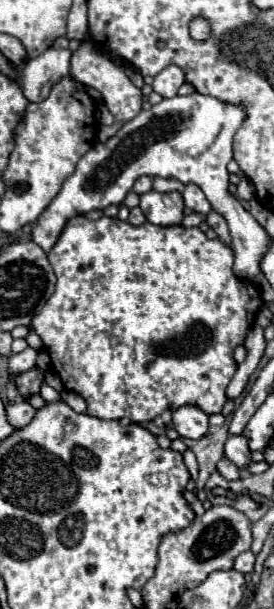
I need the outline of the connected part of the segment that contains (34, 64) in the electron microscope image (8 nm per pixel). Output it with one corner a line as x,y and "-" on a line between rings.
49,48
41,56
31,58
21,70
21,90
29,102
45,100
53,84
69,76
71,50

